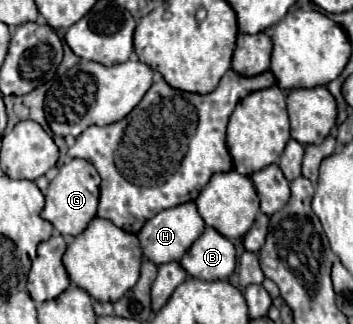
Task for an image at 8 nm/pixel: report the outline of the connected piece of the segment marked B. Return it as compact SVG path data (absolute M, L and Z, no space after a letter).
M207 227L203 235L191 245L191 251L183 255L181 267L201 281L227 279L237 265L237 253L229 239Z

